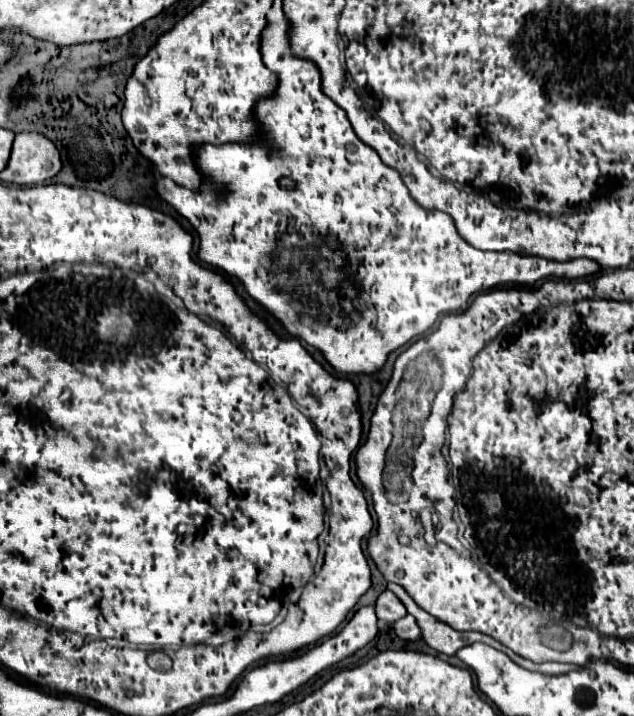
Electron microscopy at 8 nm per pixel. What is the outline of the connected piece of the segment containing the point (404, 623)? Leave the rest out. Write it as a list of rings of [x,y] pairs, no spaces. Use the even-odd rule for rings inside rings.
[[[404,615],[402,619],[398,619],[394,625],[392,625],[394,633],[404,639],[404,641],[416,641],[420,639],[420,631],[418,631],[418,623],[414,623],[414,617],[412,615]]]

